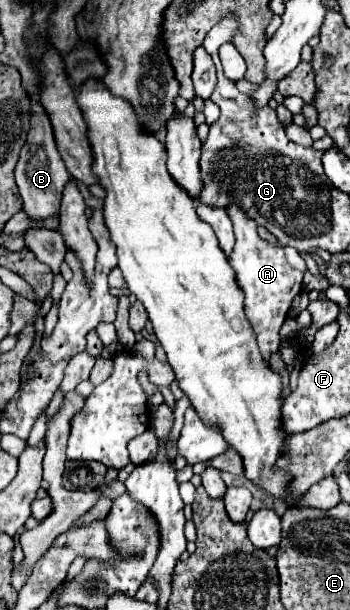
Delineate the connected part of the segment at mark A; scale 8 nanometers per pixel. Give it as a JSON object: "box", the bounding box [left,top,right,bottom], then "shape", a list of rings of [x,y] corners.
{"box":[226,203,304,361],"shape":[[[232,203],[232,207],[226,211],[234,223],[234,233],[236,233],[236,245],[234,245],[234,251],[228,257],[228,261],[236,271],[236,281],[240,285],[240,289],[244,291],[244,311],[256,331],[258,347],[268,361],[270,355],[280,345],[278,331],[280,331],[282,323],[286,321],[286,315],[292,307],[292,299],[302,289],[304,273],[290,267],[290,263],[284,257],[284,249],[280,245],[272,245],[258,237],[256,221],[248,219],[248,215],[244,215],[244,209],[238,203]]]}

